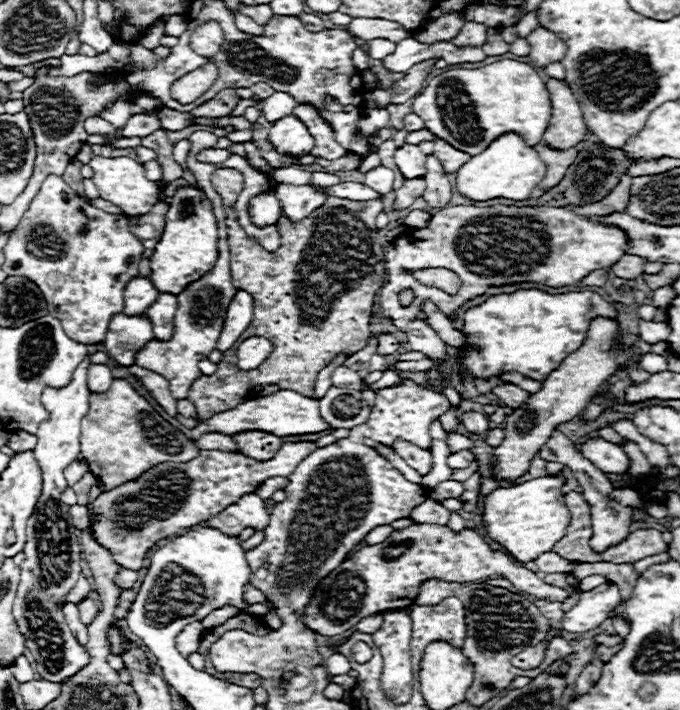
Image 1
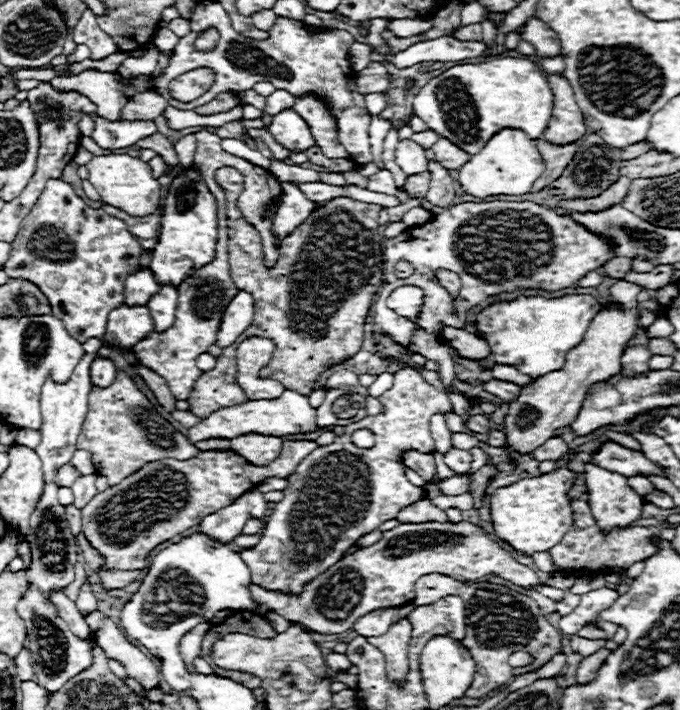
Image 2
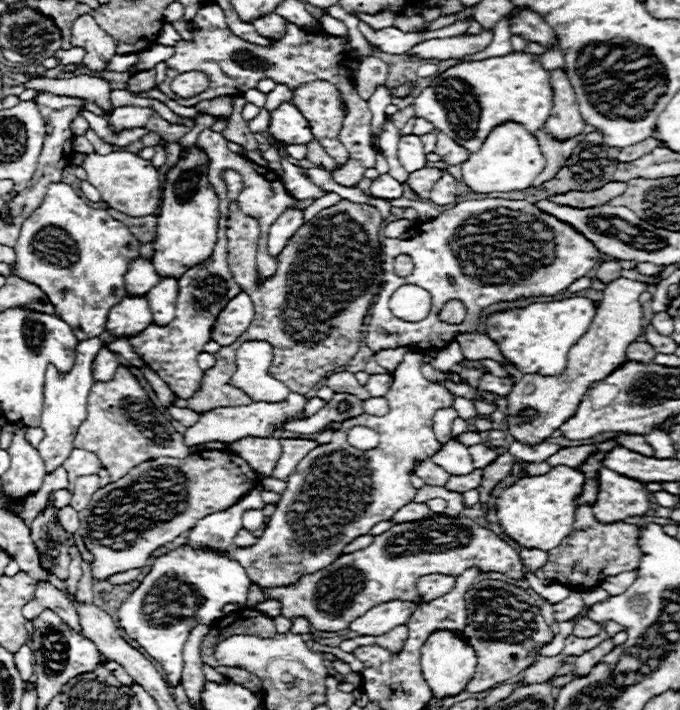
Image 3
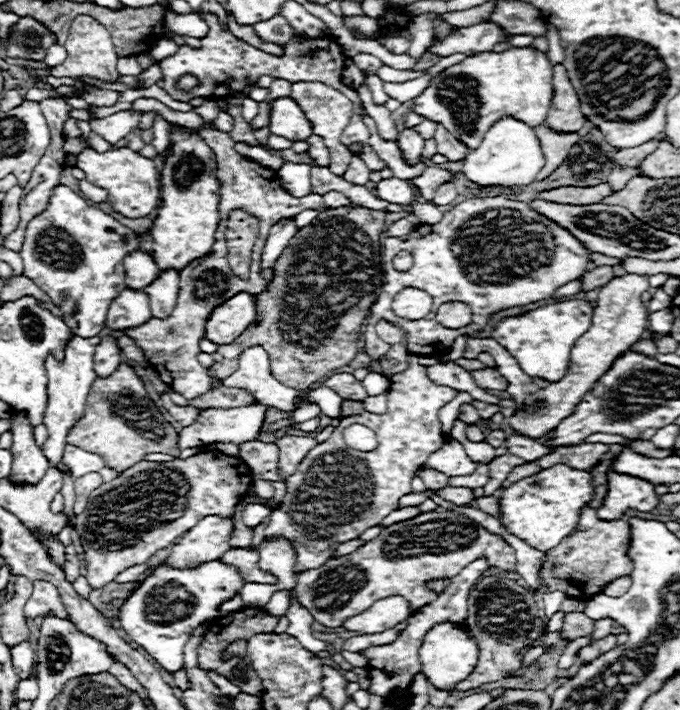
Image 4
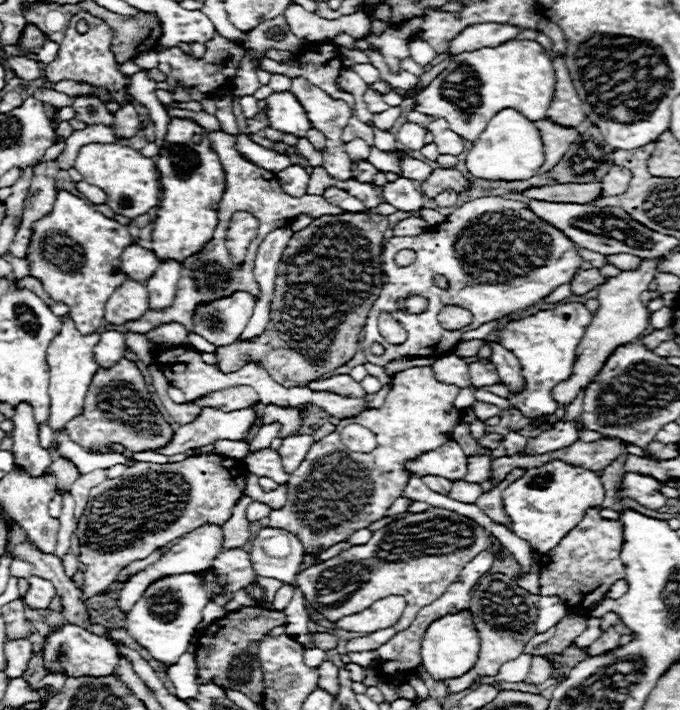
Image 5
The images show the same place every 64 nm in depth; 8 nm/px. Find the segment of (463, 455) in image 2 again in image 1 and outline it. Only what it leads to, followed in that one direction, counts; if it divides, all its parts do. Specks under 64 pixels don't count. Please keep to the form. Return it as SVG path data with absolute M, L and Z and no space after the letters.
M460 450L460 452L456 452L456 454L450 454L446 462L448 462L448 466L450 466L452 470L456 470L456 468L466 468L466 466L470 466L470 464L474 462L474 454L468 452L468 450Z

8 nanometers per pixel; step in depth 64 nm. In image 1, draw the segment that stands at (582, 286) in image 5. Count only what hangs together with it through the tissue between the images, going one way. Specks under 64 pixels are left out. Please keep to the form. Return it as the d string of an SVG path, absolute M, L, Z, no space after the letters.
M624 254L612 268L610 272L614 272L618 278L626 278L626 280L634 280L640 274L644 274L644 264L648 260L640 258L640 256L632 256L632 254Z

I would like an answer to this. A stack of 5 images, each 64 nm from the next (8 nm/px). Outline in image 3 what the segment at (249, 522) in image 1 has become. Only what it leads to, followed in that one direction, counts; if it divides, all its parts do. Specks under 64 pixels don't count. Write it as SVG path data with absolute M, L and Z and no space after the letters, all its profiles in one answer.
M254 488L246 496L242 496L234 506L222 512L208 514L202 518L188 536L188 544L194 548L210 548L216 552L226 552L232 546L232 538L242 528L242 516L246 510L260 510L266 504L262 502L260 492Z

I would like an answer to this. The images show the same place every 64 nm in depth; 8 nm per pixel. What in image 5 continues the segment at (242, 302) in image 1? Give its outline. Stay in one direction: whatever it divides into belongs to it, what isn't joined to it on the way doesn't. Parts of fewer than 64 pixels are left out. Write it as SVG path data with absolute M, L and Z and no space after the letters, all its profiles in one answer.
M234 292L226 300L204 304L198 308L198 328L194 332L214 346L226 346L240 338L248 320L254 314L256 296Z

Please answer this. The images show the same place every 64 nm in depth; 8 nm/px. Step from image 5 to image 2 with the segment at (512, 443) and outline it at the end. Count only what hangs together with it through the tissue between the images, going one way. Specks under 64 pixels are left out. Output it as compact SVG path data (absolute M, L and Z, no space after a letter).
M552 436L544 444L542 448L536 448L532 452L532 456L538 460L538 462L544 462L544 460L560 460L566 452L570 452L568 444L560 438L560 436Z

